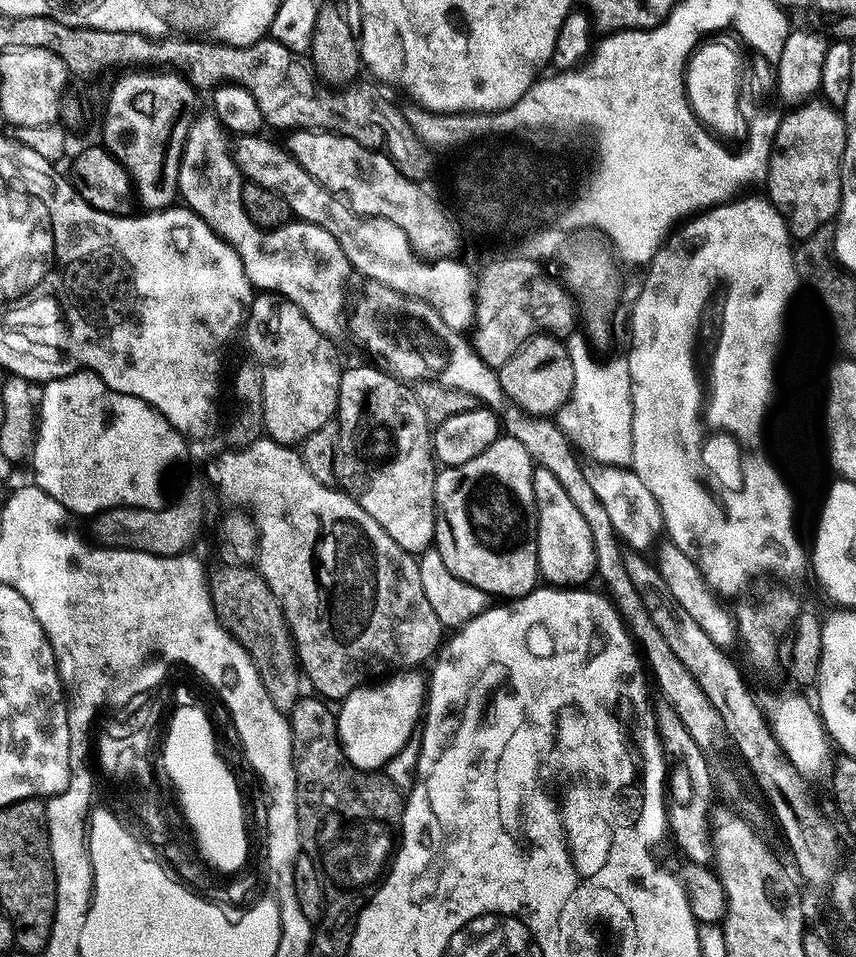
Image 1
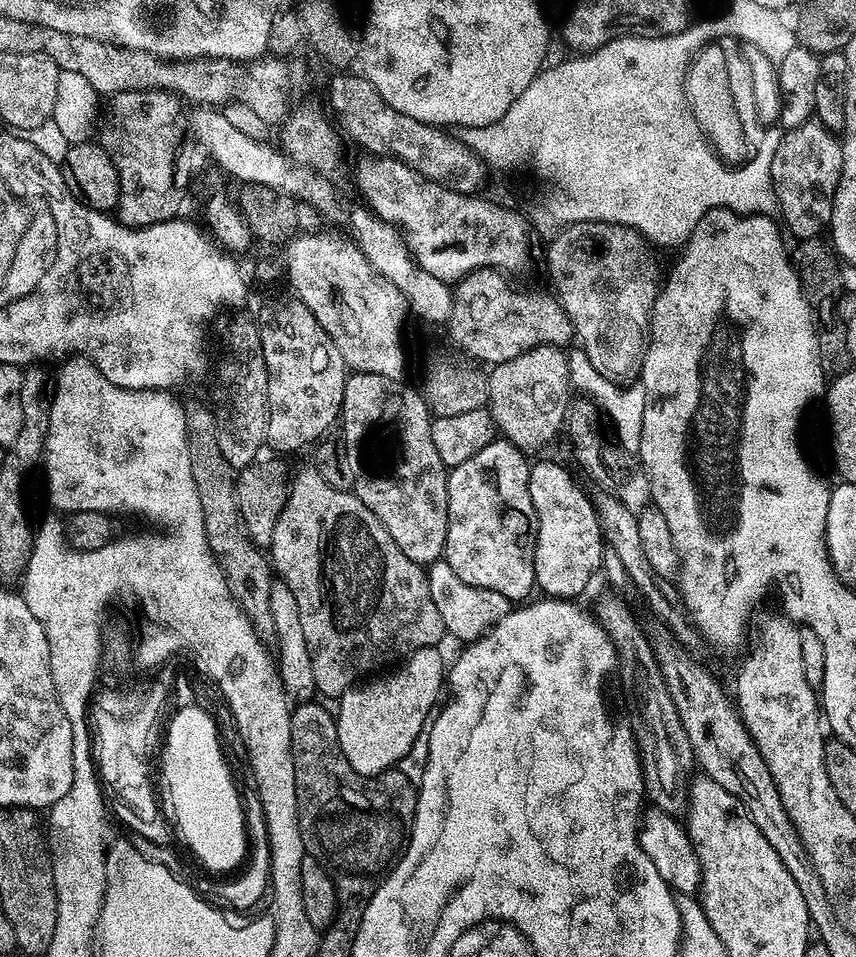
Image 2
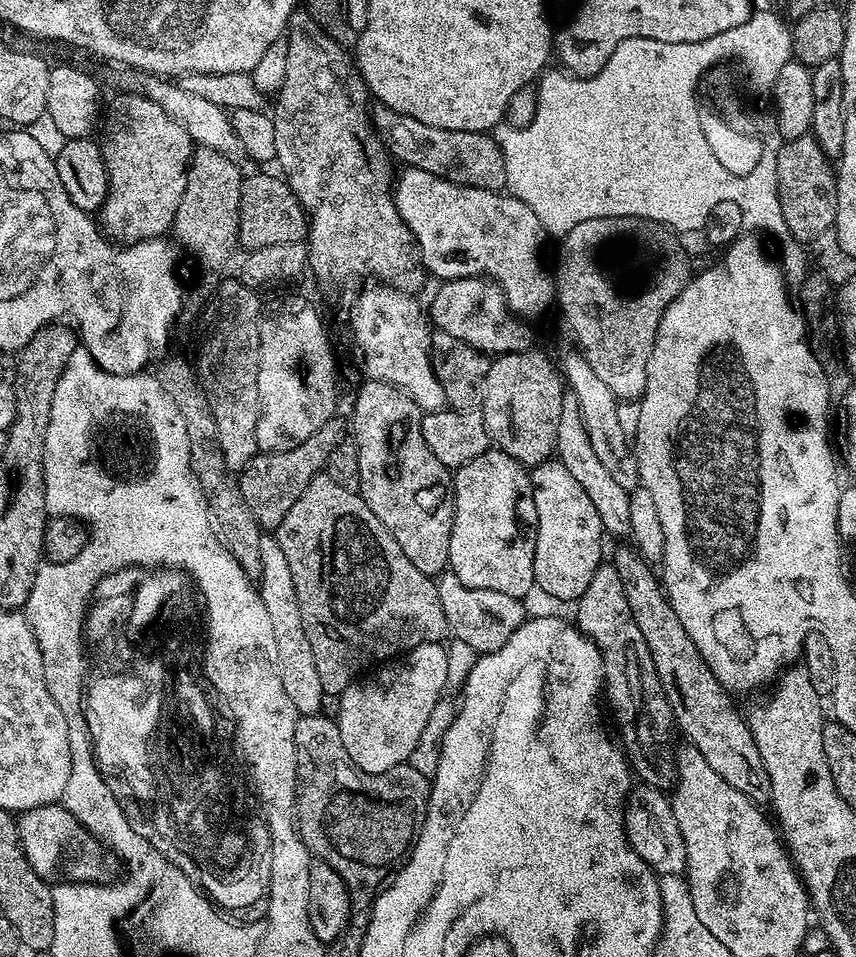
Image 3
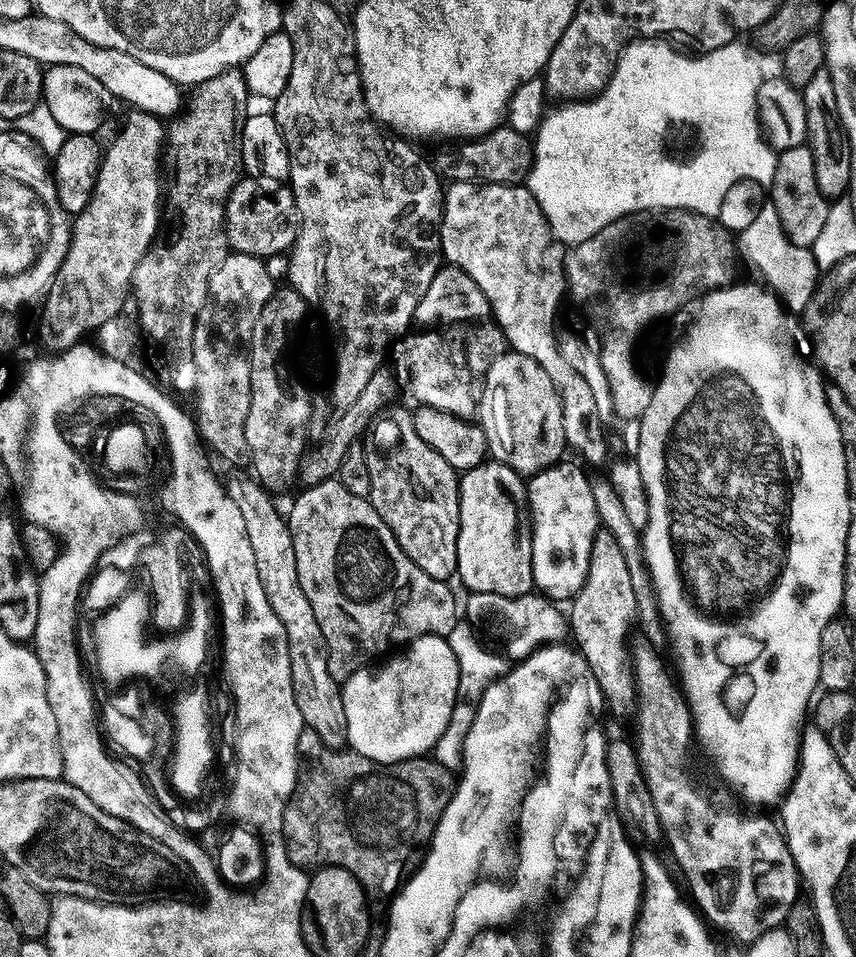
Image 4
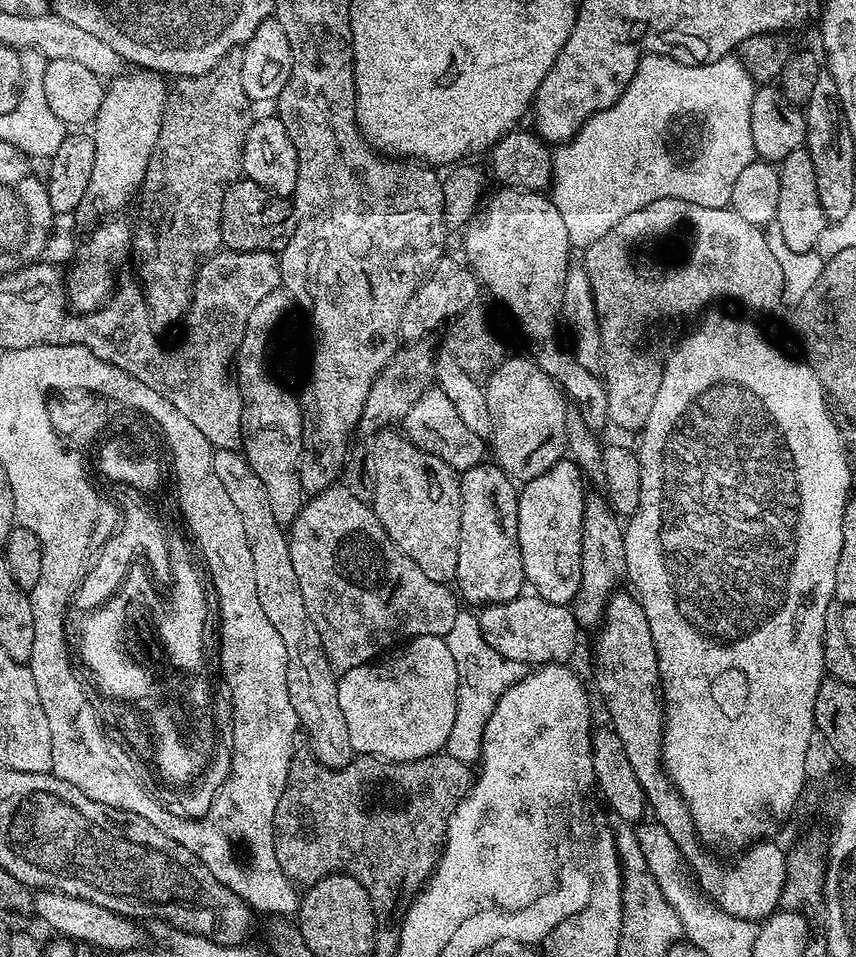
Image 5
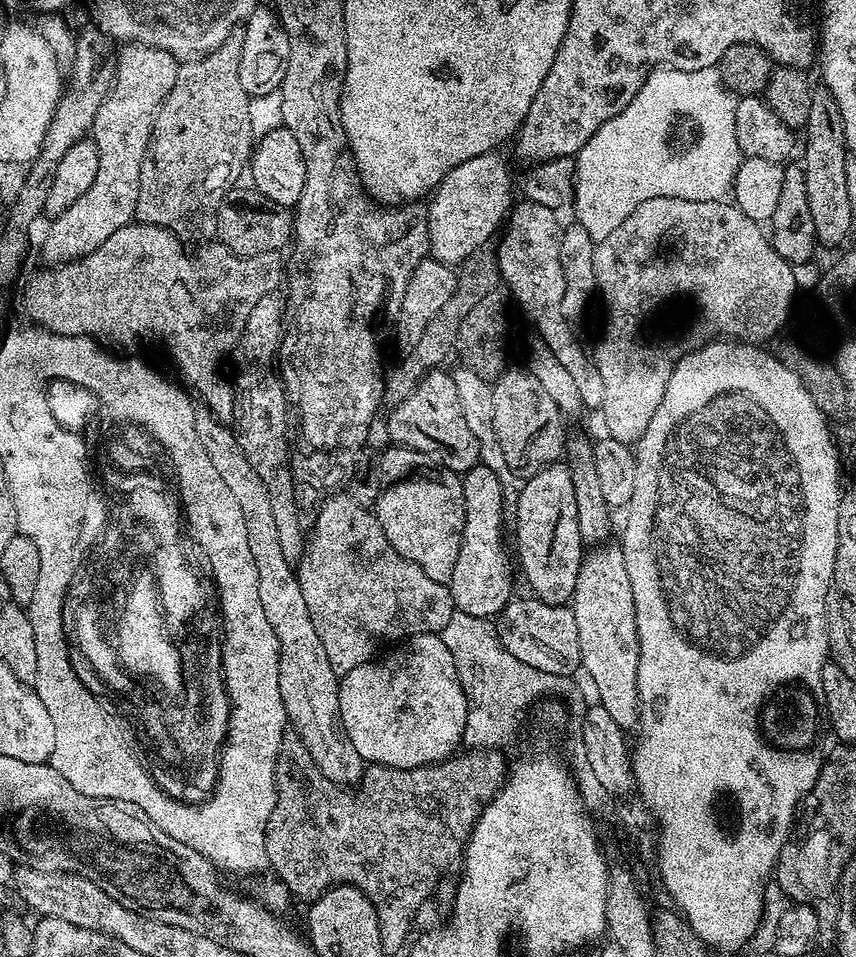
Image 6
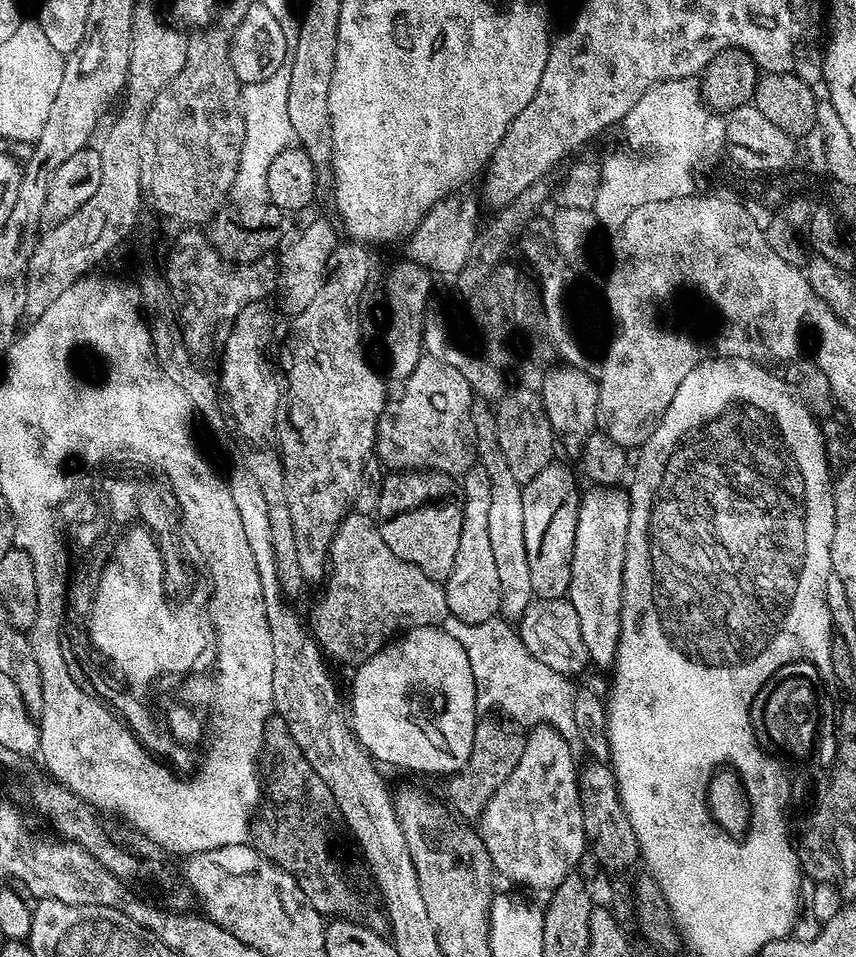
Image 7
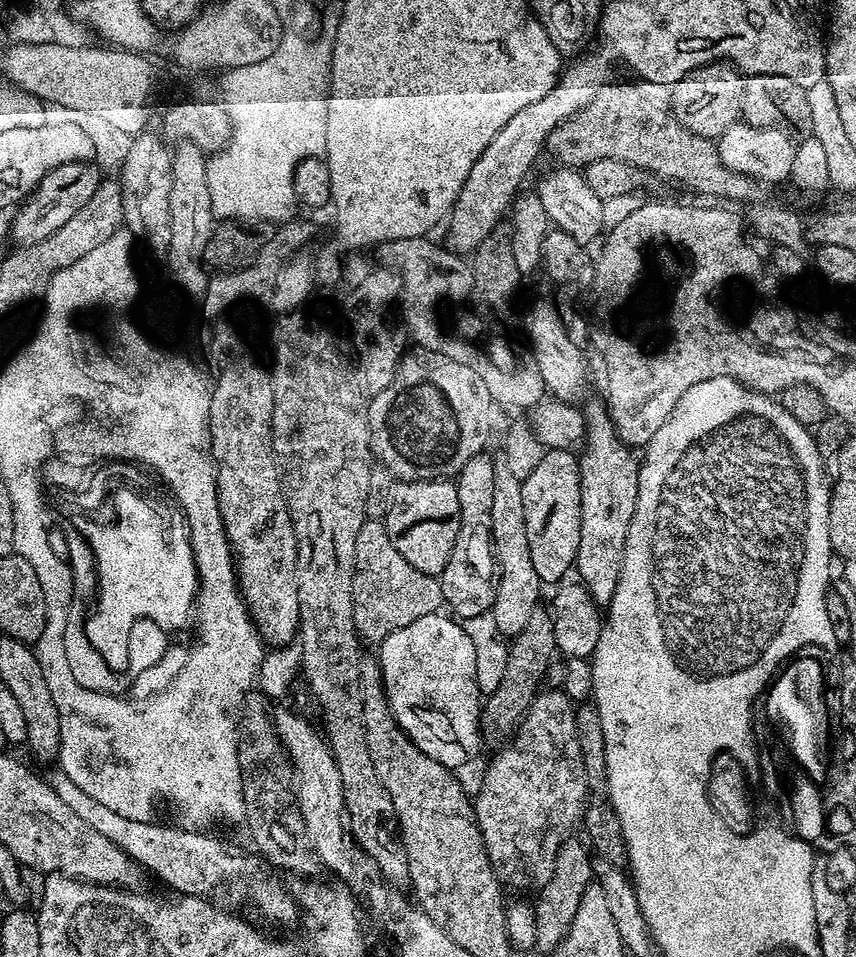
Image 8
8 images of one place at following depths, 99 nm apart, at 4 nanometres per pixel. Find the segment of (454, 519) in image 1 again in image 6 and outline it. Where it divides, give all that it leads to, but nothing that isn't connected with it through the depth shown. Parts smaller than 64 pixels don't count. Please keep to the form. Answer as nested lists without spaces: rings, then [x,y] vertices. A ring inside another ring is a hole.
[[[476,464],[463,473],[462,479],[466,518],[462,530],[462,546],[458,550],[458,562],[454,562],[450,585],[452,607],[462,614],[488,620],[499,617],[514,599],[512,568],[508,565],[507,554],[504,553],[504,495],[498,476],[485,464]]]

